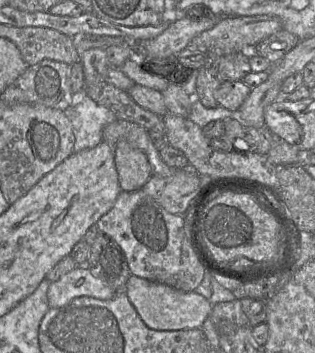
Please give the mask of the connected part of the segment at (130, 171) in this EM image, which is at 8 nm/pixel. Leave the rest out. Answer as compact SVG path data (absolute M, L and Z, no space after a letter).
M119 141L115 146L115 167L124 192L141 189L152 175L147 156L126 141Z

